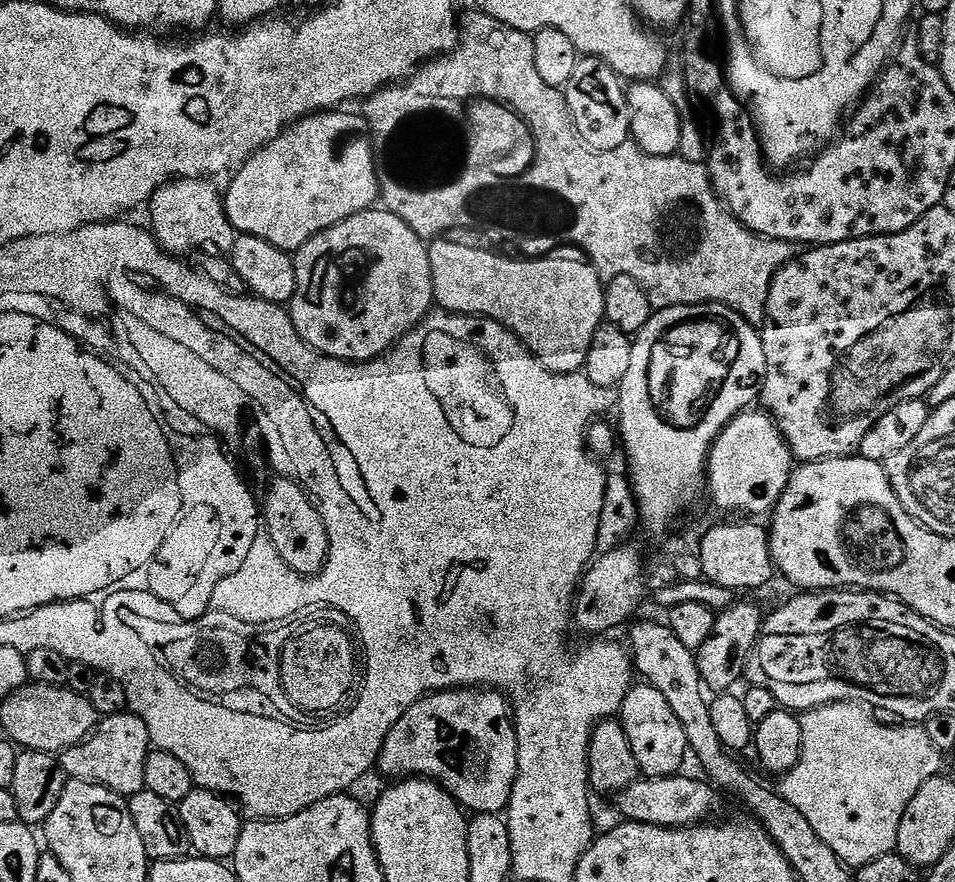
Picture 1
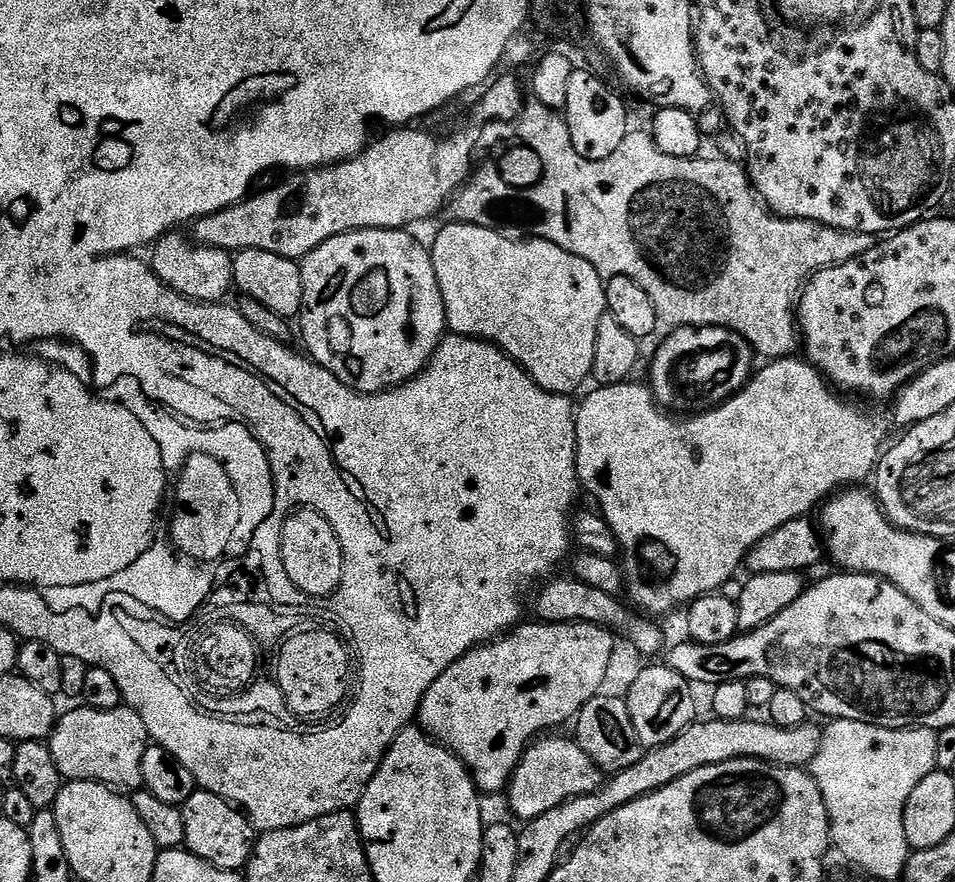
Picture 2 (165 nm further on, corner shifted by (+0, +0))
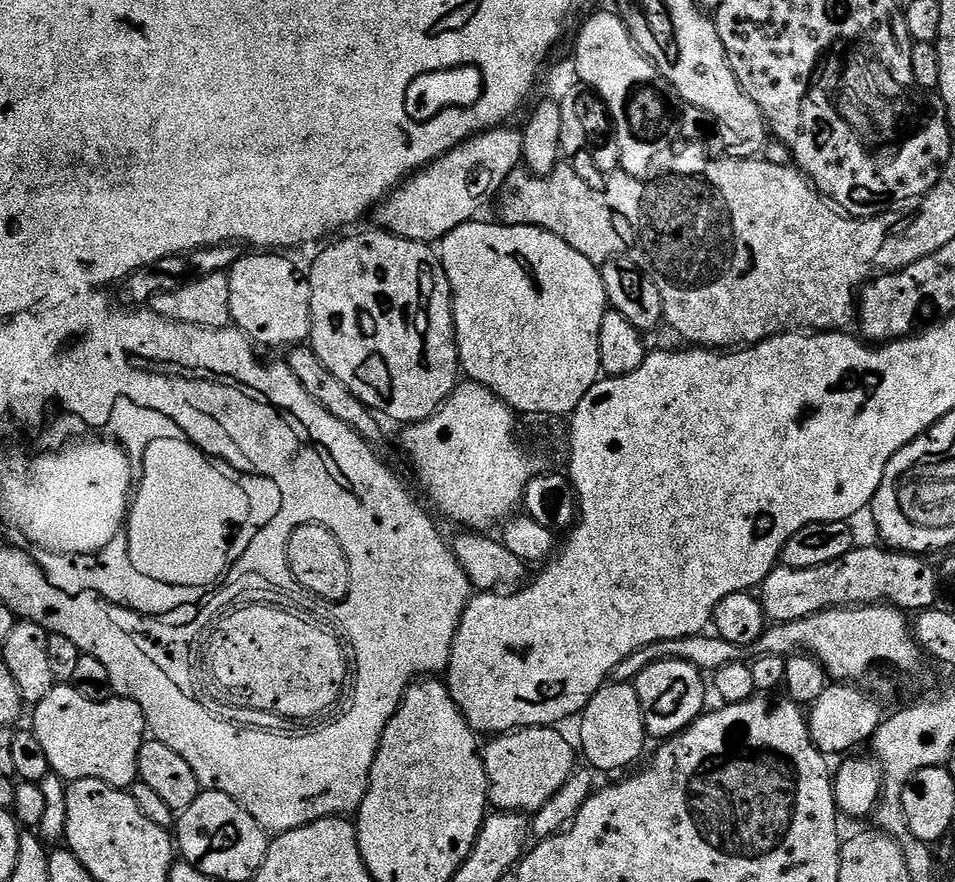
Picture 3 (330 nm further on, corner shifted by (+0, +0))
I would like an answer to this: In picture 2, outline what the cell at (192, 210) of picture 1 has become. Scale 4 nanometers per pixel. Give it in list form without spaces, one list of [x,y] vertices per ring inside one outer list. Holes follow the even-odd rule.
[[[173,230],[161,236],[151,245],[152,273],[168,288],[173,288],[187,300],[197,300],[199,304],[218,304],[225,299],[228,291],[233,291],[232,278],[233,253],[222,248],[207,248],[205,244],[193,242],[187,235],[179,236],[179,231]]]

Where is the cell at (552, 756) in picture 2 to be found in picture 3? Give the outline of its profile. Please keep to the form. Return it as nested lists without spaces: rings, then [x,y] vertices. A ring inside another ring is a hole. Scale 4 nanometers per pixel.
[[[552,726],[543,728],[518,728],[514,732],[502,732],[491,737],[492,740],[482,748],[484,757],[484,769],[488,779],[488,799],[493,809],[502,812],[518,812],[531,814],[537,812],[558,790],[562,790],[562,782],[570,778],[570,774],[578,767],[578,752],[566,737]]]

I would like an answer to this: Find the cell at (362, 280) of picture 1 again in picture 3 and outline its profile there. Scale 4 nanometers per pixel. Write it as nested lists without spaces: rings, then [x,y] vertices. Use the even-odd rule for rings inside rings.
[[[383,230],[375,231],[360,232],[357,236],[345,235],[340,238],[345,238],[345,240],[337,239],[332,242],[337,242],[337,244],[329,243],[327,245],[329,248],[313,262],[312,272],[307,273],[308,285],[312,291],[310,347],[316,351],[316,357],[324,363],[326,370],[330,370],[330,374],[334,374],[334,378],[338,378],[338,382],[342,382],[342,386],[349,388],[366,407],[372,409],[373,413],[384,418],[389,416],[390,419],[397,420],[401,426],[423,424],[448,401],[448,395],[456,389],[457,383],[462,376],[460,355],[456,345],[456,327],[454,326],[450,282],[446,278],[443,266],[440,265],[439,255],[429,245],[417,240],[407,240],[401,236],[393,236],[392,233]]]

